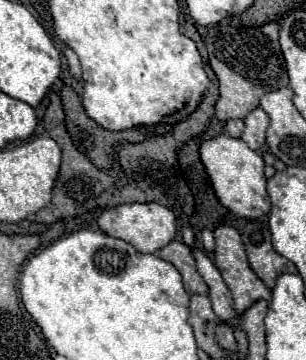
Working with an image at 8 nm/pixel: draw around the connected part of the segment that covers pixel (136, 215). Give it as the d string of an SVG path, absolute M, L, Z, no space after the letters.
M156 202L122 204L122 206L116 206L116 208L108 208L98 216L96 224L108 236L126 240L128 244L138 248L138 252L142 252L142 254L158 252L160 248L164 248L176 236L176 216L174 216L174 212L156 204Z

